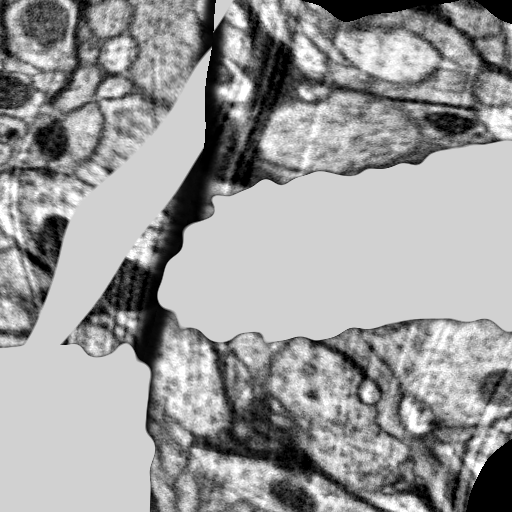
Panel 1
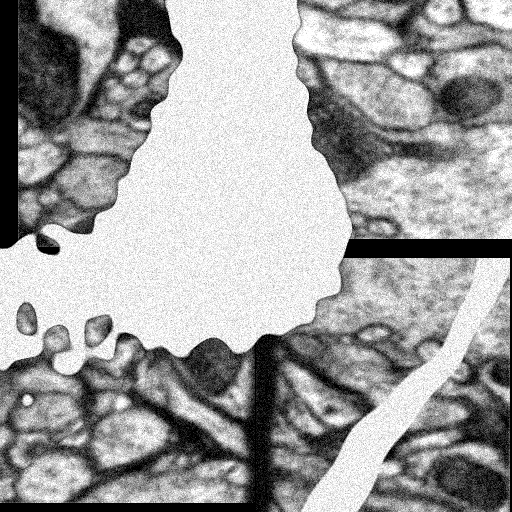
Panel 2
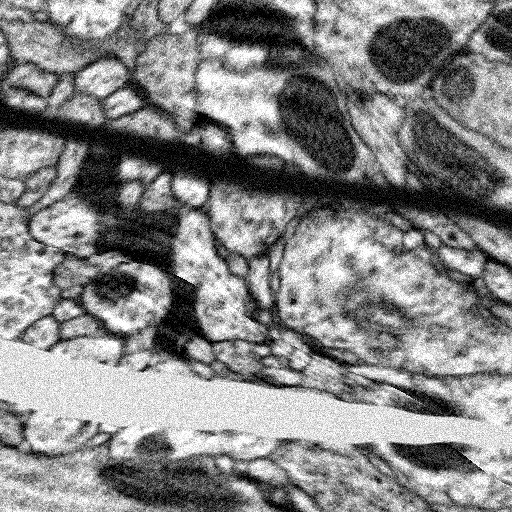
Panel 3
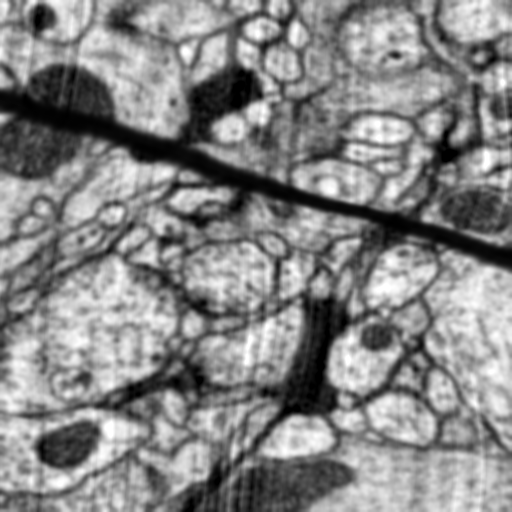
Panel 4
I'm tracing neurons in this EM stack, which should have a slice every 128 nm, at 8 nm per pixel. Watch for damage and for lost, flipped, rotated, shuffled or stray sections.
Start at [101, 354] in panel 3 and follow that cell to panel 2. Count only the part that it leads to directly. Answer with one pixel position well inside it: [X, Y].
[50, 481]

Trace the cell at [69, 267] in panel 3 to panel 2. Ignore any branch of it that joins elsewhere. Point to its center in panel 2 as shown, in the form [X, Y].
[48, 412]

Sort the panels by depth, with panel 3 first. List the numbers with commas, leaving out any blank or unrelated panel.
3, 4, 1, 2

